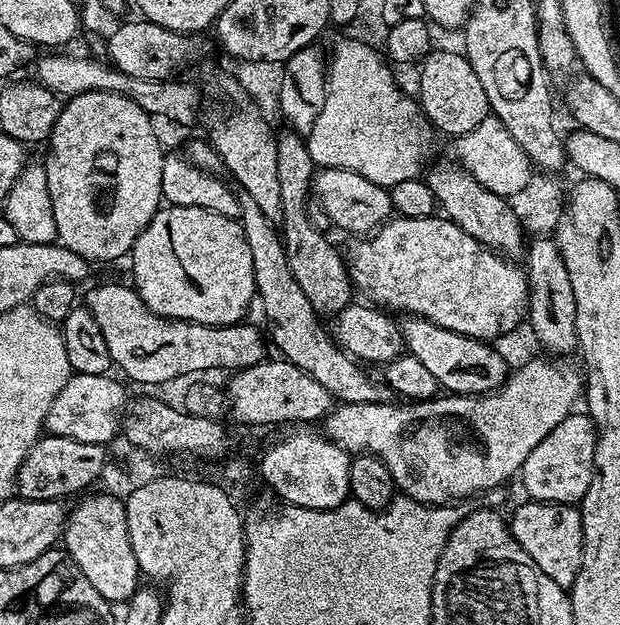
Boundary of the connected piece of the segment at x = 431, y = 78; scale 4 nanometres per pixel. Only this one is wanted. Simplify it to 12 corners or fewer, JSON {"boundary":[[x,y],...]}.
{"boundary":[[431,49],[416,101],[427,123],[461,136],[491,117],[465,53]]}

